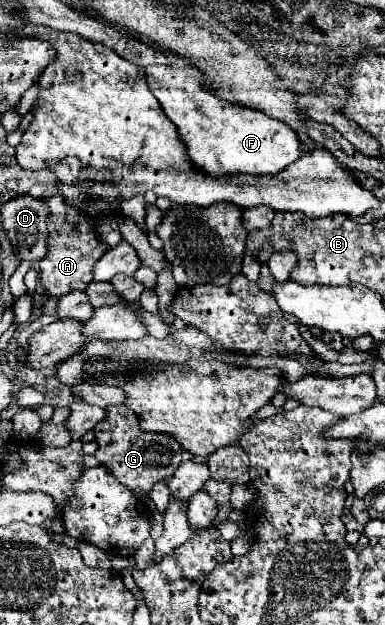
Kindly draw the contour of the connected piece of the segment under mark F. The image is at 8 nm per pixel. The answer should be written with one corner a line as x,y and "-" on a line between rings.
149,66
145,72
149,90
159,100
167,118
177,126
179,138
187,150
187,160
195,170
209,176
263,176
281,172
301,156
297,132
267,114
227,104
215,98
215,94
209,94
209,90
201,90
201,82
197,82
201,72
189,70
189,66

